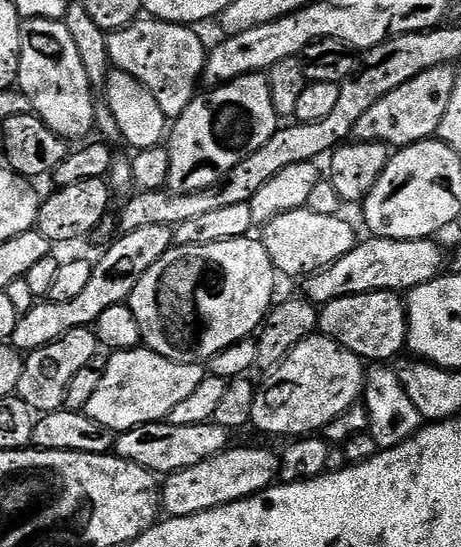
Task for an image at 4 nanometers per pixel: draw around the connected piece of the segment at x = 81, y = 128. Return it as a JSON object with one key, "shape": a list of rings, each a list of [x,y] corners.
{"shape":[[[31,17],[21,22],[21,54],[16,88],[31,103],[38,119],[60,137],[85,137],[95,129],[95,91],[89,85],[87,71],[79,59],[75,39],[71,39],[64,20]]]}

